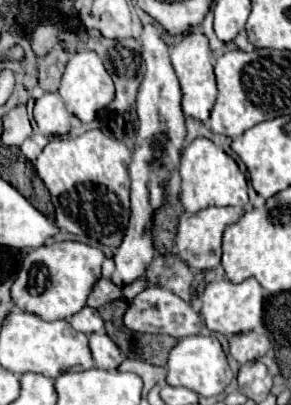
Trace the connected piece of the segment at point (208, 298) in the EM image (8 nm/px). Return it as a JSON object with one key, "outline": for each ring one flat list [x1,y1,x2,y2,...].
{"outline":[[222,278,218,282,210,282,200,294,202,300,202,318,212,332,220,332,224,336,232,336,238,332,250,332,258,324,262,324,262,308,264,308,264,288,254,278,246,278,240,284]]}

